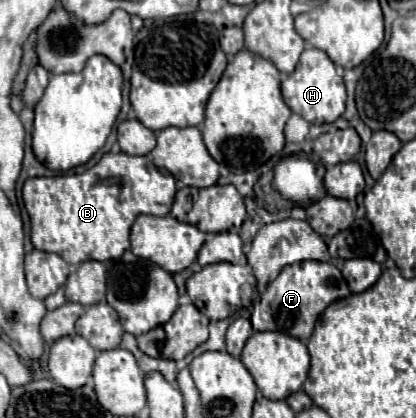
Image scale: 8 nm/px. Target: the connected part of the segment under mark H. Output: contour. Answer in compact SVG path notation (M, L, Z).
M306 48L300 56L296 70L288 74L282 82L282 96L294 114L300 114L304 120L312 124L324 124L334 122L338 116L342 116L346 102L346 86L342 76L336 74L336 68L326 52L318 48Z

